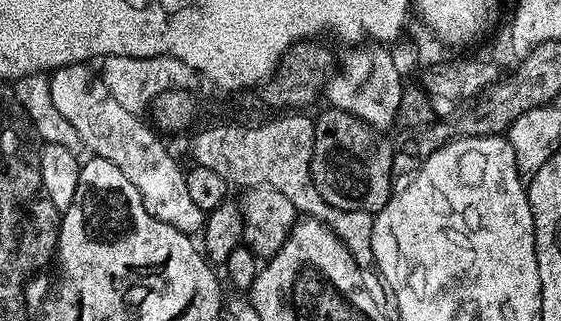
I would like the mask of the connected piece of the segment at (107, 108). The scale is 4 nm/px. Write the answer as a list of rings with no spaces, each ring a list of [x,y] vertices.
[[[78,62],[50,71],[49,92],[57,112],[61,112],[61,116],[73,124],[84,147],[88,151],[91,149],[94,157],[109,160],[109,164],[117,164],[117,168],[121,168],[129,184],[137,188],[141,204],[145,204],[149,216],[177,228],[182,234],[194,235],[202,231],[205,211],[197,208],[189,196],[184,167],[175,163],[174,156],[159,143],[158,136],[154,134],[156,131],[150,125],[147,127],[140,115],[117,104],[100,75],[91,68]]]

